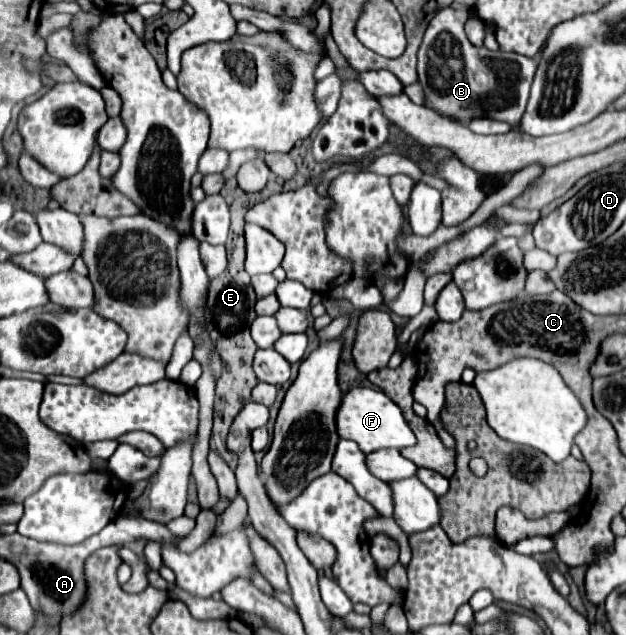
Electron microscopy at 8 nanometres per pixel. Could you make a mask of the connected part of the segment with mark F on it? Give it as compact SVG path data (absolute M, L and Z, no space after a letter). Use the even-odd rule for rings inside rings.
M363 386L351 388L343 396L341 406L337 410L337 432L341 438L357 442L365 454L381 450L381 448L403 450L407 446L415 446L415 440L417 440L413 430L407 426L407 422L401 414L401 408L389 396L385 396L381 390L363 388Z

